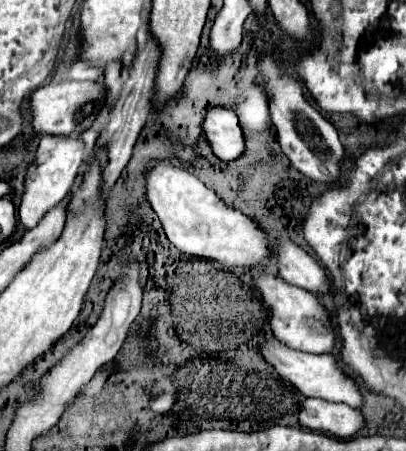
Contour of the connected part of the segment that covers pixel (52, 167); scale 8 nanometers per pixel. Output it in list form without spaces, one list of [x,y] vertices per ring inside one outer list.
[[[43,135],[37,159],[27,171],[25,179],[25,193],[19,207],[19,223],[23,225],[23,231],[33,229],[39,223],[39,217],[47,213],[47,209],[59,205],[59,201],[65,197],[65,193],[73,187],[75,175],[79,165],[85,161],[85,143],[81,137],[59,137],[59,135]]]

